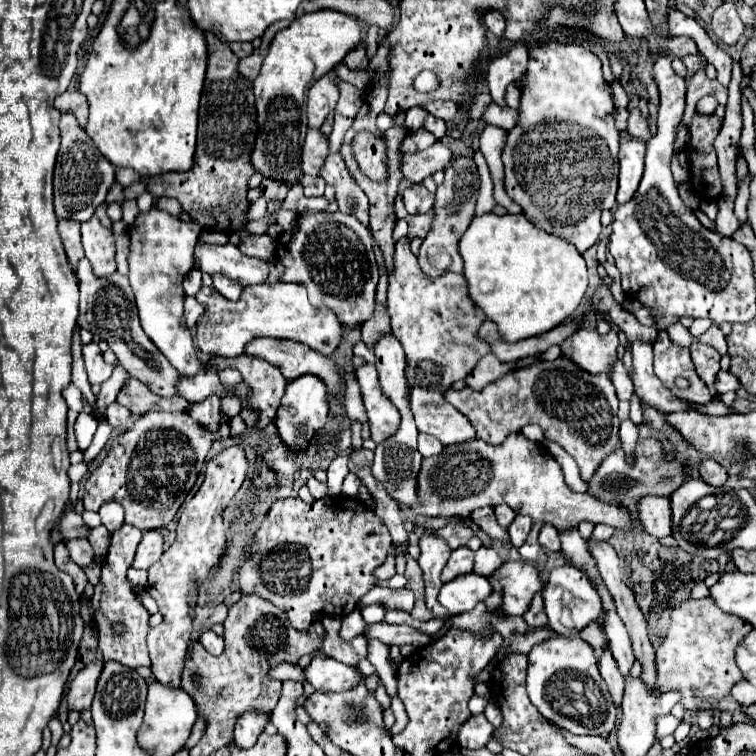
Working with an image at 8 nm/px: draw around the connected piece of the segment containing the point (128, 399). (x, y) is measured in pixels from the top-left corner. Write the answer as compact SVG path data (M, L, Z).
M130 377L128 383L118 393L118 403L128 407L134 415L144 415L148 411L186 411L190 403L184 397L158 397L142 381Z

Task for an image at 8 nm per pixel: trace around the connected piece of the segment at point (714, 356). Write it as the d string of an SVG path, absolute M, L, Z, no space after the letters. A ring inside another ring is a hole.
M690 345L690 353L692 353L696 373L708 385L708 389L712 393L712 399L714 399L718 395L718 393L714 393L714 377L720 371L720 355L718 355L718 351L712 349L710 345Z

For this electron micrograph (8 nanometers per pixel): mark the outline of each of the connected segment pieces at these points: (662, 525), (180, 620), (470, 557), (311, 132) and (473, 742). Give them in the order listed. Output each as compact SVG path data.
M646 495L638 503L638 521L642 529L656 537L668 537L672 533L672 521L670 521L670 501L668 497L656 497L656 495Z
M230 445L230 447L224 447L218 455L214 455L208 461L204 483L200 485L196 495L180 509L176 541L148 569L146 589L156 599L158 609L164 615L164 623L148 631L148 651L152 661L152 673L154 673L154 679L162 685L180 687L180 681L182 681L180 677L186 665L186 653L188 653L188 643L192 633L192 619L188 617L188 599L186 599L188 583L196 581L200 585L214 571L214 567L218 565L224 553L226 535L222 525L222 513L246 479L248 461L244 455L242 445Z
M458 547L450 555L446 567L442 569L442 581L446 583L446 581L450 581L462 573L470 573L472 565L474 565L474 551L470 551L468 547Z
M308 129L306 143L302 149L302 171L306 175L318 177L326 155L328 155L328 143L326 143L322 131L320 129Z
M472 715L466 725L462 725L458 733L458 745L462 749L482 749L492 739L494 727L488 723L488 719L480 715Z

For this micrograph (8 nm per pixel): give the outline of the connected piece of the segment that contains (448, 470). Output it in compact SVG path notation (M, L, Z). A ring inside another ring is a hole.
M510 433L502 445L472 439L462 445L444 447L438 457L422 461L418 489L420 505L414 511L426 517L468 517L478 507L506 503L516 513L528 515L532 521L550 523L558 531L576 527L580 521L606 523L624 531L630 525L630 515L620 505L606 505L586 493L572 491L564 481L560 463L546 453L544 445L528 441L522 433Z

